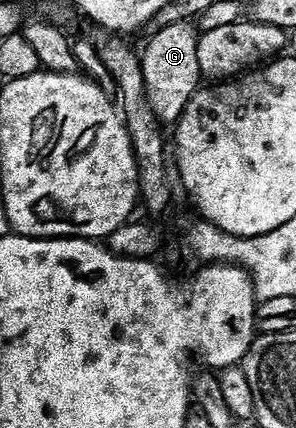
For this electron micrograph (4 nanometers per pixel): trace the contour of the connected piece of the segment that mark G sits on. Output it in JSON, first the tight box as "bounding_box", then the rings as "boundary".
{"bounding_box":[139,20,201,126],"boundary":[[[181,20],[155,28],[152,33],[147,45],[141,48],[139,57],[145,78],[145,94],[149,98],[149,106],[153,106],[153,114],[157,114],[164,125],[171,126],[178,121],[189,98],[193,98],[193,94],[201,87],[197,62],[200,29],[191,20]]]}

